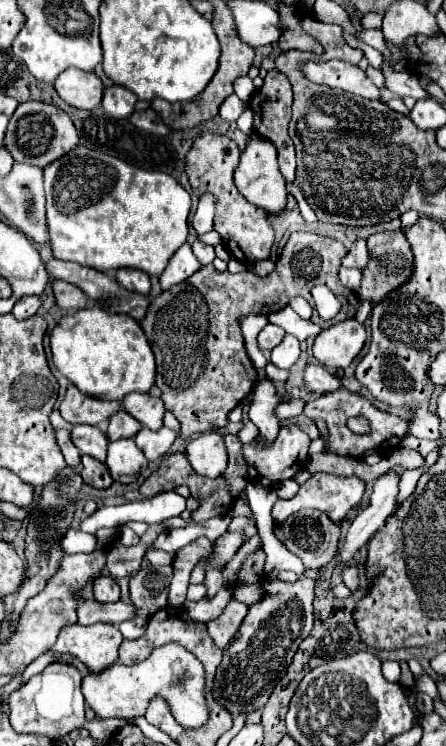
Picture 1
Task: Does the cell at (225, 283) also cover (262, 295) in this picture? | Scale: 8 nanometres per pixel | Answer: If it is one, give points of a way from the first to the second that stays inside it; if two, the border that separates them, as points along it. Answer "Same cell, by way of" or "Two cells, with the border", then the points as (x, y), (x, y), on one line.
Same cell, by way of (245, 287)

